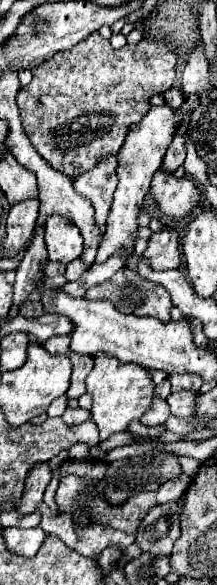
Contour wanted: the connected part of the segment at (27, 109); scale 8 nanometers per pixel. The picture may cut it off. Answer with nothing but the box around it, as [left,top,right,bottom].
[17,32,177,176]

